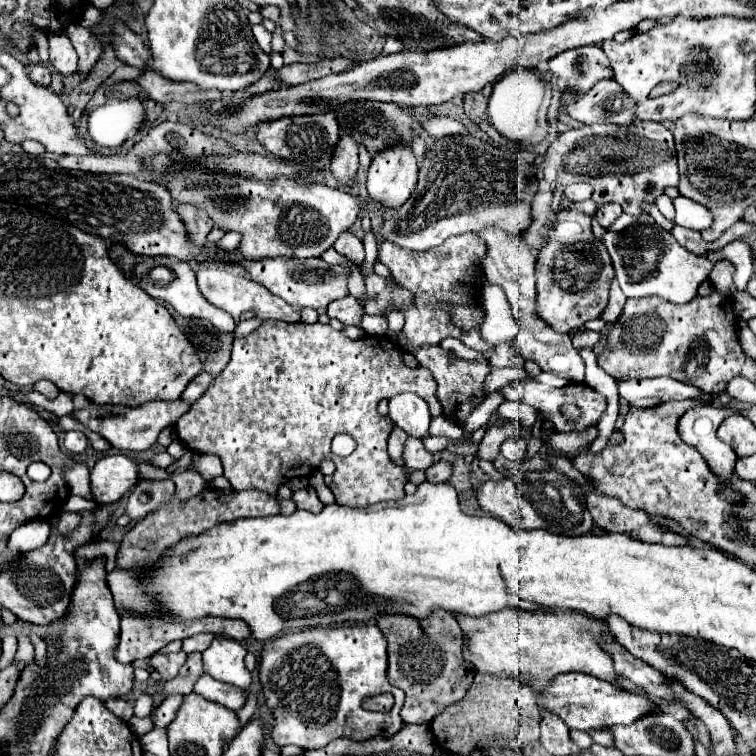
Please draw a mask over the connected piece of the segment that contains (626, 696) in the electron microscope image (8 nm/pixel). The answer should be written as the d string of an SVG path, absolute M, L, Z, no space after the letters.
M567 672L553 680L547 688L541 704L557 714L569 728L577 730L603 730L617 724L633 724L635 720L657 712L657 704L647 696L633 694L623 686L615 686L611 682L599 680L595 676L587 676L581 672Z

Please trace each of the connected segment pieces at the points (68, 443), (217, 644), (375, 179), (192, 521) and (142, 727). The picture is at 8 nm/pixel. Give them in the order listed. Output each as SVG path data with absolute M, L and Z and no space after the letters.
M67 432L65 434L65 448L71 452L71 454L79 454L79 452L85 452L87 448L87 436L81 434L81 432Z
M215 636L209 648L203 652L205 670L209 676L221 682L229 682L241 690L247 690L251 684L251 674L243 664L247 650L241 646L241 642Z
M393 144L377 152L369 166L367 192L389 208L403 206L417 184L417 160L409 144Z
M205 488L199 496L191 498L185 506L175 496L171 504L161 510L145 516L141 522L129 530L121 542L121 550L117 554L117 566L121 568L141 568L143 564L155 562L169 546L179 542L187 534L203 534L219 522L229 522L235 518L249 516L271 516L279 512L279 504L265 492L247 490L247 492L221 492L217 488Z
M131 718L131 720L129 720L129 724L131 724L133 732L135 732L135 734L139 734L139 736L147 734L147 732L153 728L151 718Z

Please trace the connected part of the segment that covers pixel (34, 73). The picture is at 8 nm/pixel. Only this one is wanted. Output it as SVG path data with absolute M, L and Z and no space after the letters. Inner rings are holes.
M31 66L31 70L29 70L29 80L31 82L35 82L35 84L39 84L39 86L49 86L51 84L51 74L47 72L47 68L45 66Z

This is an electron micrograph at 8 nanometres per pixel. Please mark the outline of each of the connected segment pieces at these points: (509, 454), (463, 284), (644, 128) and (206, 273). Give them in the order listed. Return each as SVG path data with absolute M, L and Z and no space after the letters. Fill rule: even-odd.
M509 438L509 440L505 440L503 446L501 446L501 454L503 454L507 460L521 462L521 460L527 456L527 444L525 444L521 438Z
M461 234L451 236L441 246L423 250L423 252L407 252L403 248L395 248L389 240L381 244L379 250L379 262L383 262L391 270L391 278L405 290L411 292L413 304L411 308L403 310L405 326L403 332L407 334L407 344L411 348L417 348L421 344L439 344L445 338L457 338L467 348L473 348L477 352L487 352L493 346L481 338L479 326L471 328L471 332L459 332L459 326L453 324L451 314L443 304L477 304L477 294L481 286L477 286L477 278L481 276L481 260L487 254L487 244L479 240L477 234Z
M635 122L633 128L619 126L579 126L567 132L555 152L555 160L543 160L539 164L539 192L533 200L533 224L529 228L529 248L539 250L545 240L545 230L553 224L553 200L563 196L563 188L573 182L587 182L593 186L593 200L597 204L619 202L623 212L641 214L641 202L655 202L667 186L677 186L677 160L673 134L657 122ZM543 200L549 200L545 204Z
M199 266L197 268L197 286L199 286L199 292L211 304L215 304L217 308L229 312L235 320L239 320L245 312L253 312L261 320L285 320L285 322L297 322L299 320L299 312L295 308L291 308L285 300L281 300L275 294L267 292L259 284L253 284L245 276L231 274L223 266Z

